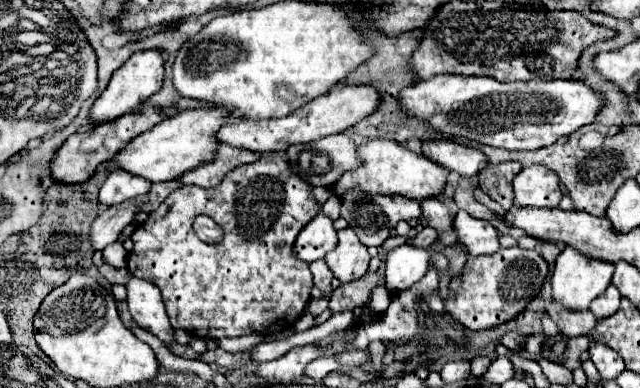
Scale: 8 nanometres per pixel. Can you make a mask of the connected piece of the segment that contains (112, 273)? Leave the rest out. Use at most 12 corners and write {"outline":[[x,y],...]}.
{"outline":[[94,252],[94,264],[110,284],[126,284],[128,270],[106,264],[102,252]]}

